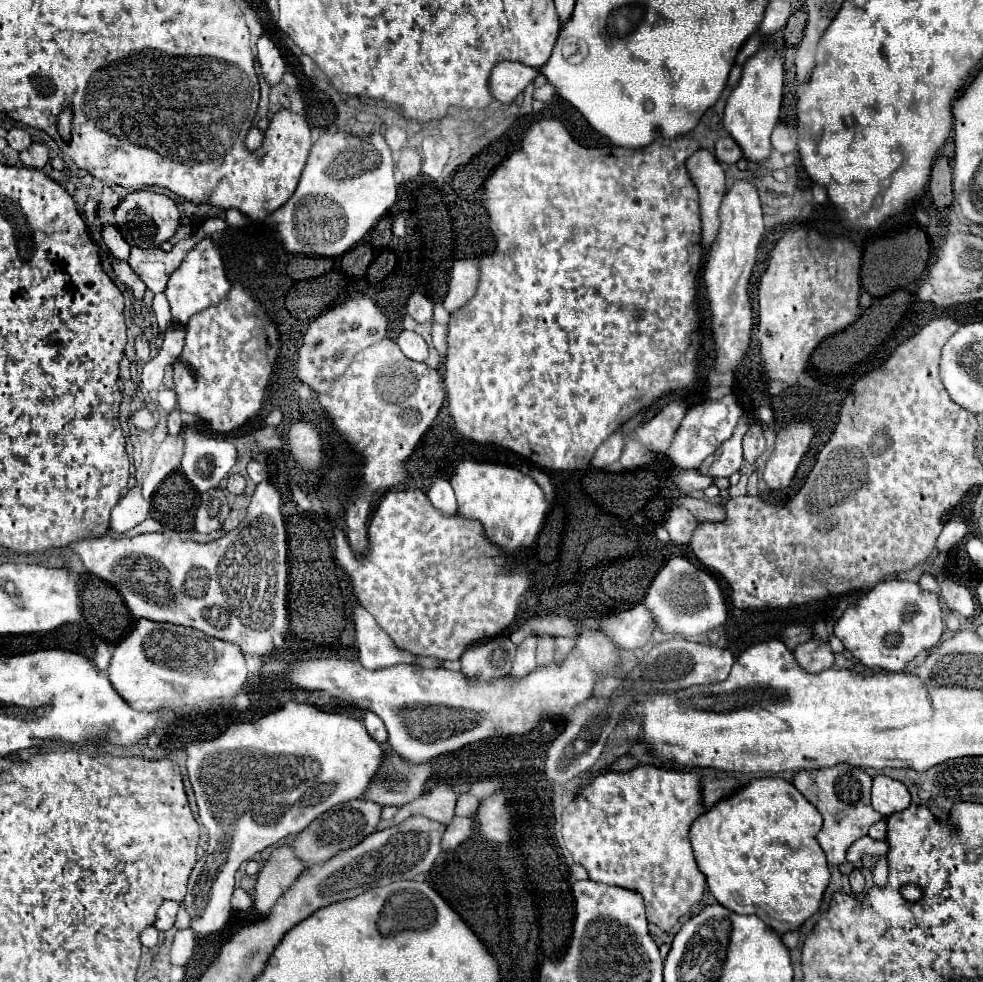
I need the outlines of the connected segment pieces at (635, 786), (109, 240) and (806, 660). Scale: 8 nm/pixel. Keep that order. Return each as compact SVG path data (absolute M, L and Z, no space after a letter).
M643 764L629 772L599 774L565 808L561 816L563 842L573 860L589 872L589 878L593 882L623 886L643 894L647 920L663 930L669 930L681 916L691 912L691 908L701 902L705 892L705 874L697 868L689 842L691 824L701 814L705 814L701 790L703 788L699 774L661 768L653 764Z
M105 224L105 226L103 226L103 242L107 244L109 252L111 252L115 258L119 258L119 260L127 260L127 258L129 258L131 246L123 240L121 232L117 230L117 226L113 226L113 224Z
M813 638L813 640L807 640L807 642L799 644L793 654L795 654L797 664L803 670L811 672L811 674L821 672L821 670L827 670L835 662L833 650L831 650L829 642L825 642L821 638Z

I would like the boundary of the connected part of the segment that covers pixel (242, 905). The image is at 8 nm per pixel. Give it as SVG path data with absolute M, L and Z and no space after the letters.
M237 888L233 892L233 902L231 904L233 904L233 910L249 910L253 906L249 892L247 890L241 890L241 888Z

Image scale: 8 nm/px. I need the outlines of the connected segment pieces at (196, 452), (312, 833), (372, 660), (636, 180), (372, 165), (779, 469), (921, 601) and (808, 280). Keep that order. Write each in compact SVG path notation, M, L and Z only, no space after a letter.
M185 426L181 430L185 440L185 454L183 454L183 474L189 482L199 490L207 492L229 474L237 460L237 450L231 442L219 436L209 436L195 428Z
M351 800L347 804L335 806L333 810L319 816L319 820L313 820L301 834L293 838L295 854L305 862L305 868L313 864L327 862L331 856L335 856L341 850L347 850L355 846L359 840L363 840L367 834L377 830L377 824L381 820L381 806L367 800Z
M363 606L353 608L353 622L355 622L355 640L359 648L359 662L363 664L363 668L379 670L415 660L415 656L411 656L405 650L399 650L391 642L391 638L379 628L375 618Z
M543 118L535 124L531 124L523 136L523 142L521 142L521 150L517 150L515 154L509 156L507 162L503 162L501 166L497 166L493 171L493 176L485 182L485 194L481 198L481 206L487 210L487 216L489 216L489 228L495 236L495 250L493 254L487 254L487 256L481 256L479 258L479 286L477 286L477 292L475 296L463 306L459 308L457 312L451 314L451 320L449 320L449 352L447 352L447 358L445 358L445 390L447 390L447 398L449 398L449 412L455 420L455 430L459 434L463 434L465 438L473 440L473 442L479 442L479 444L497 444L497 446L503 446L507 450L513 450L525 458L529 458L533 464L537 464L539 468L543 470L557 470L557 472L563 472L563 470L585 470L593 458L593 452L597 450L597 446L607 440L615 430L619 430L631 416L635 416L637 412L641 412L643 408L647 408L651 402L655 402L659 396L663 396L665 392L671 392L671 390L681 390L681 388L687 388L695 382L695 378L699 376L699 366L697 366L697 352L699 352L699 342L701 342L701 336L699 336L699 314L697 314L697 306L695 306L695 280L697 275L701 271L701 254L703 254L703 248L701 248L701 214L699 214L699 192L693 184L693 180L689 178L689 172L685 168L685 162L691 154L695 154L697 150L701 148L701 144L693 138L687 138L687 136L677 136L673 140L663 140L663 142L653 142L649 144L647 148L639 148L639 150L625 150L625 148L611 148L607 154L601 154L601 148L585 148L581 144L577 144L567 128L557 122L557 120L551 120L551 118Z
M325 132L311 148L307 164L303 168L295 194L273 212L267 220L269 228L275 228L277 240L287 254L305 254L321 258L339 258L359 242L363 242L375 224L389 212L397 198L397 184L393 178L393 158L385 138L375 132L365 138L347 136L345 132Z
M805 420L789 424L777 434L775 450L767 460L763 472L763 480L769 490L783 490L791 486L791 480L799 468L803 454L809 448L811 438L813 438L813 428Z
M889 580L877 584L857 604L851 604L835 622L835 636L867 668L903 672L923 650L937 646L943 634L943 612L933 592L923 592L915 582Z
M791 228L775 244L769 266L759 282L759 330L757 340L765 362L767 378L795 384L799 374L807 368L813 350L829 336L843 332L851 326L859 314L859 272L861 272L861 250L847 238L823 238L815 230Z

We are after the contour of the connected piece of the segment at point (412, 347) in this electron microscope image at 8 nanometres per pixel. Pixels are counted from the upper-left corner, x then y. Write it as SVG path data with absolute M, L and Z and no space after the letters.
M407 330L401 332L399 338L397 338L397 344L407 358L411 358L415 362L427 360L427 344L417 332L407 332Z

